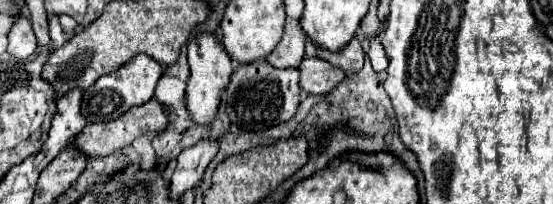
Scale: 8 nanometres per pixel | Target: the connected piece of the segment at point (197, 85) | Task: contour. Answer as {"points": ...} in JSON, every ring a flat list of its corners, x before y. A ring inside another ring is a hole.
{"points":[[200,33,198,37,194,37,188,43,188,63,190,63,190,71,192,71,190,79,188,79,188,87,186,87,188,113,192,115,194,123,208,125,216,117,222,91,228,85,228,79,232,75,232,61,214,33]]}

